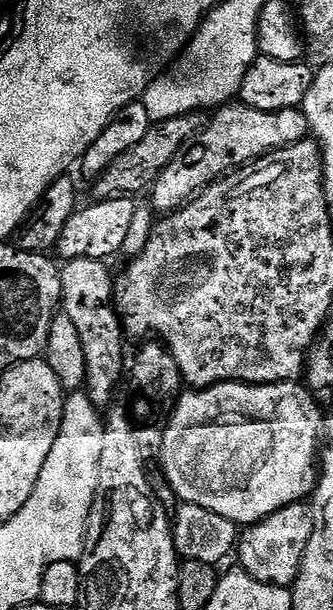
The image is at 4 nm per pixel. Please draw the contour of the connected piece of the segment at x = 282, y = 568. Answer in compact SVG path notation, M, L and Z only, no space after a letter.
M306 501L294 502L277 512L273 512L263 522L257 522L255 525L248 526L242 531L237 543L237 558L239 554L240 560L243 561L240 562L242 569L246 570L251 578L256 578L259 582L264 582L270 586L294 587L299 575L299 569L303 564L305 550L317 525L316 511L310 505L307 507L307 505Z

